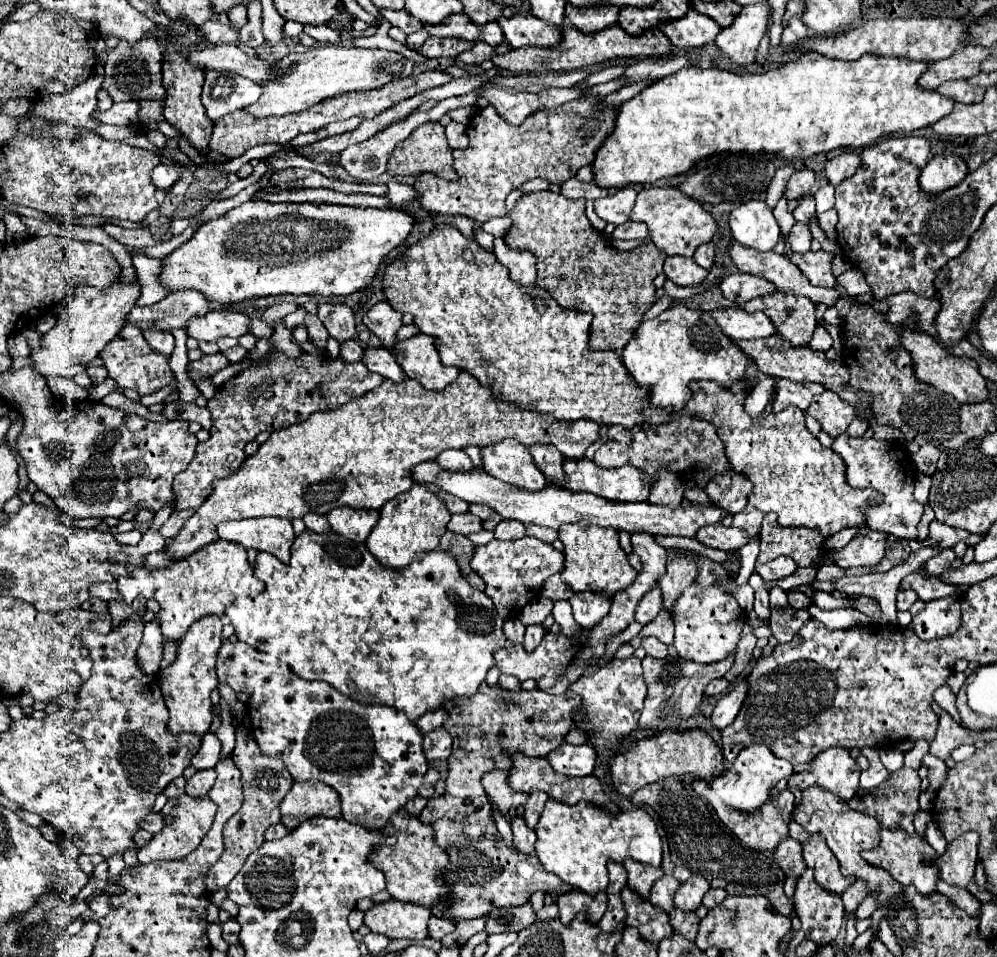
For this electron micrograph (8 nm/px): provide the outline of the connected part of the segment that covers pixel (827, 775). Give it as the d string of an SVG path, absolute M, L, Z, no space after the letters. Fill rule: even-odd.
M836 747L836 749L826 749L820 753L808 771L794 773L792 779L784 779L774 787L774 795L778 795L784 789L808 789L808 787L822 787L824 791L830 791L838 795L840 799L848 801L858 789L858 775L860 769L856 767L856 761L850 757L848 749Z

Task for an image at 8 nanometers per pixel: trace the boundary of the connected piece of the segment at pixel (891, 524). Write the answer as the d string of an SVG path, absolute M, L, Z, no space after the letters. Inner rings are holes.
M848 433L838 435L832 443L834 453L838 453L848 471L848 483L852 487L872 487L884 495L882 503L868 509L868 529L884 531L890 535L898 535L900 539L914 539L918 537L916 525L922 517L922 505L914 499L914 467L906 449L892 441L878 439L854 439Z

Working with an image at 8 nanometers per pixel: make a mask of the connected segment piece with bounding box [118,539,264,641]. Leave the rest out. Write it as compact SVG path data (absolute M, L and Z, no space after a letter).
M214 541L202 549L200 555L196 555L192 563L192 555L188 559L176 561L172 567L166 569L138 569L128 567L130 577L118 579L118 591L124 597L124 601L130 605L136 597L154 599L160 605L160 611L156 613L154 621L160 625L164 639L180 641L192 623L196 623L202 617L214 615L222 617L226 613L226 607L240 595L256 597L262 593L264 585L254 577L252 567L246 561L246 549L228 543L228 541Z

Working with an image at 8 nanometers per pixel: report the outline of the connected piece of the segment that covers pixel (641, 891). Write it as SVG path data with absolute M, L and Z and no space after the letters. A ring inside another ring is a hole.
M626 859L622 865L624 865L626 873L628 873L628 887L630 887L630 891L640 895L642 899L648 899L652 883L664 875L662 869L644 867L642 863L634 863L632 859Z

